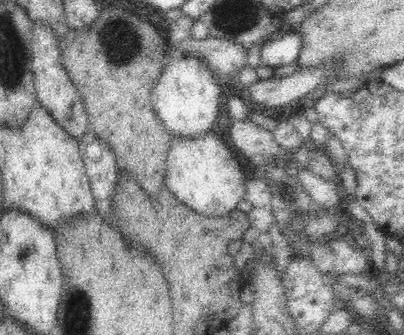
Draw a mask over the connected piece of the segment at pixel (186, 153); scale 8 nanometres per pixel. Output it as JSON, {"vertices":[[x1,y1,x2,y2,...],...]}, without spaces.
{"vertices":[[212,133,198,138,171,138,164,181,167,191,188,210,204,218,224,218,236,210,245,193,247,179,236,159,236,149,228,147]]}

